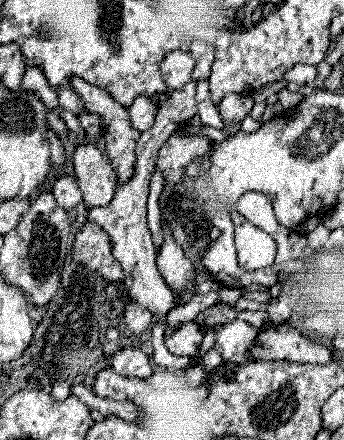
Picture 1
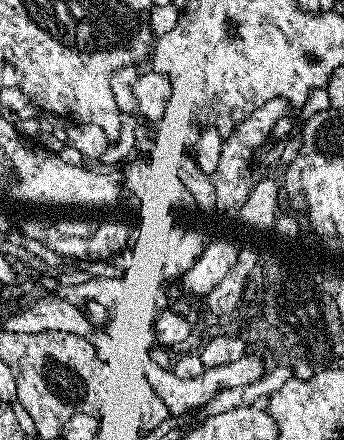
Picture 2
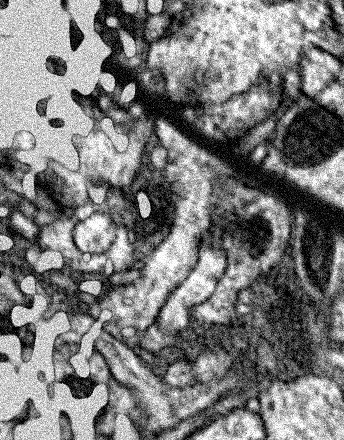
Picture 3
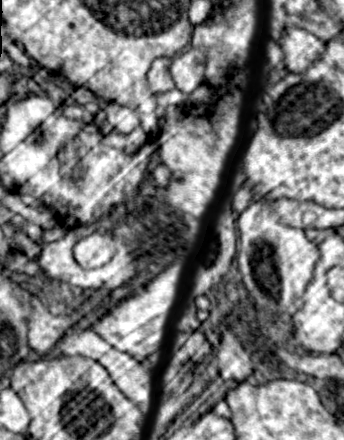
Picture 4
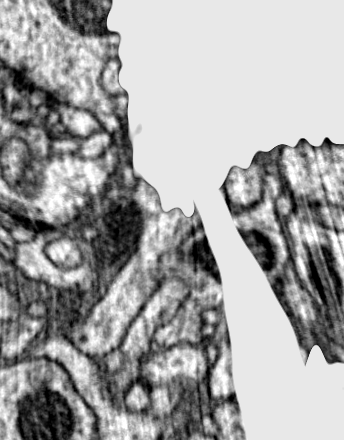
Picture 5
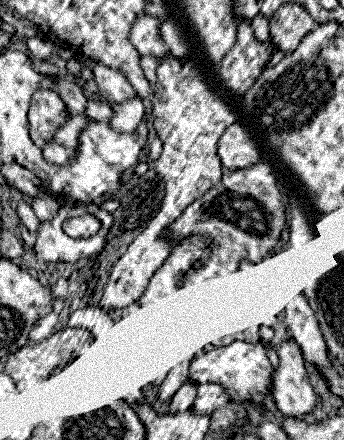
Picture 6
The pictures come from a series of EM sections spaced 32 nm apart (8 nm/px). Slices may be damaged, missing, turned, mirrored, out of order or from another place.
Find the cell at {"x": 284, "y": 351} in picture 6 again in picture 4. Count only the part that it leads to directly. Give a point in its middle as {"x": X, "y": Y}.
{"x": 234, "y": 364}

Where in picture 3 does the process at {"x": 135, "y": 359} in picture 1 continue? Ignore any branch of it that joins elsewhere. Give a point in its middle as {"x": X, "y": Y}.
{"x": 209, "y": 366}

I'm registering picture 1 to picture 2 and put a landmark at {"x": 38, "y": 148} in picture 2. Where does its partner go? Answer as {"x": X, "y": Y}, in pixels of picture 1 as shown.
{"x": 280, "y": 119}

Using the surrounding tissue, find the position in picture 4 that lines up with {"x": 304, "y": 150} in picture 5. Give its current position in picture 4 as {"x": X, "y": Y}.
{"x": 270, "y": 147}

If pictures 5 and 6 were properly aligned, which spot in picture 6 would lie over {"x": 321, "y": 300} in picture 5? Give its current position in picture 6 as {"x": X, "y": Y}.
{"x": 325, "y": 320}

